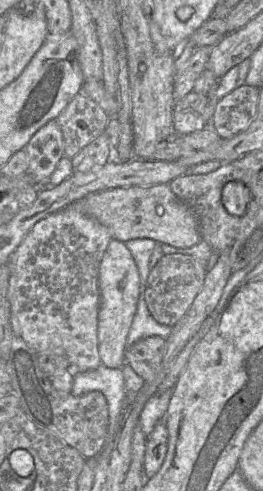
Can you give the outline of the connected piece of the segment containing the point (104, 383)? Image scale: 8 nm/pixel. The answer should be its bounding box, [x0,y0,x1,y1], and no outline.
[71,365,126,442]

